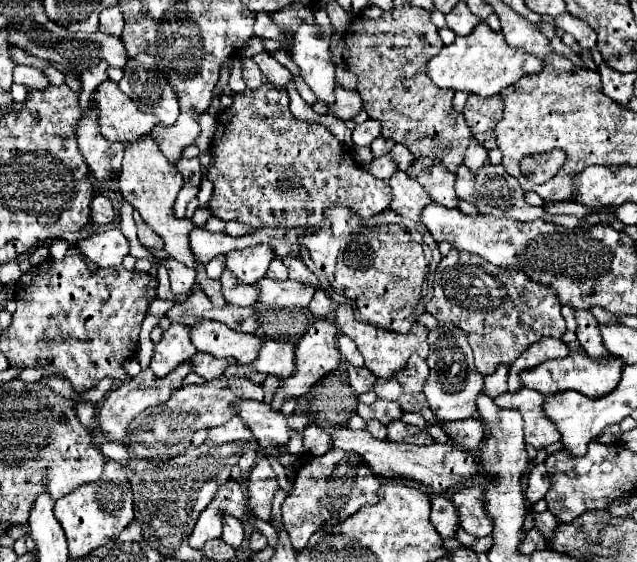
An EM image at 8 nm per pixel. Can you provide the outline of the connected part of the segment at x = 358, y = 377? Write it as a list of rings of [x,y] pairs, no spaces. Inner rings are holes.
[[[346,365],[346,377],[348,377],[348,383],[350,387],[360,395],[368,389],[372,389],[374,381],[376,381],[376,375],[372,375],[366,367],[354,367],[354,365]]]

